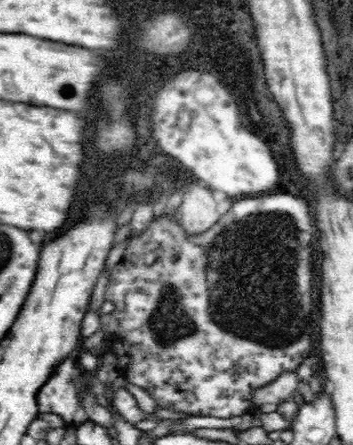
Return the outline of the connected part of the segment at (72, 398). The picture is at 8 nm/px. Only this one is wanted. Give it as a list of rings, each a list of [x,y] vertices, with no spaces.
[[[69,355],[56,365],[52,375],[40,385],[36,392],[36,405],[39,407],[39,411],[43,413],[59,415],[69,426],[81,426],[89,419],[84,408],[79,405],[79,395],[77,395],[77,388],[73,383],[73,374],[75,374],[75,359]]]

